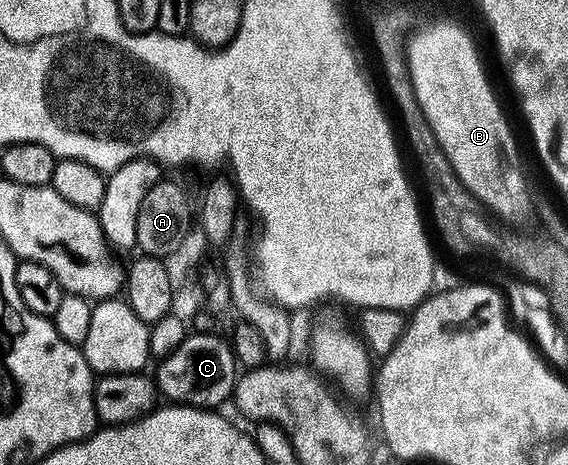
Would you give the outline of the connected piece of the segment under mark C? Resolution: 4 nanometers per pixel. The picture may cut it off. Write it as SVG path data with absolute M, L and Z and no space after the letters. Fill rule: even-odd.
M216 333L189 334L182 341L182 345L178 345L178 349L174 349L174 353L163 356L157 363L160 364L156 367L154 382L159 394L163 396L163 398L165 395L165 397L168 398L165 400L171 401L173 404L216 409L219 408L219 403L224 403L227 399L229 402L229 400L233 398L238 378L238 364L236 362L235 353L232 351L227 338L219 339Z

